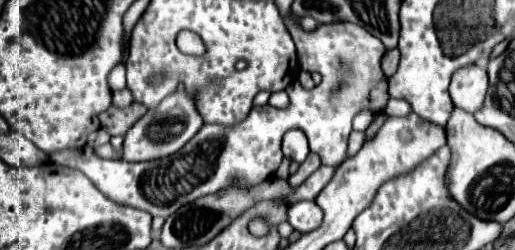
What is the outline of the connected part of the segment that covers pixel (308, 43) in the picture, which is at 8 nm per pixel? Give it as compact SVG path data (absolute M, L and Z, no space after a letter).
M286 20L286 26L298 50L300 68L317 71L317 65L326 65L322 82L318 86L314 86L312 90L294 88L294 92L290 92L290 108L278 110L268 104L253 106L250 114L234 126L204 124L188 142L188 146L184 146L184 150L152 162L104 160L98 158L92 148L56 152L50 156L52 162L66 164L84 172L112 202L140 208L150 212L152 216L162 218L168 218L184 204L232 186L234 178L238 178L246 186L264 182L278 170L283 159L282 136L292 128L300 128L305 132L310 151L320 154L322 164L334 168L340 166L346 160L352 118L364 108L368 108L370 112L386 108L388 82L380 68L380 60L386 48L376 36L352 22L324 24L318 26L312 34L304 34L304 30L300 30L292 20Z

